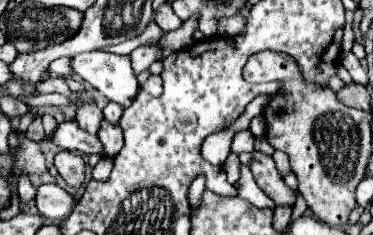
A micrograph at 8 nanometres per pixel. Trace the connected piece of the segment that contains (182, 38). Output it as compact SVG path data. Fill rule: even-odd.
M194 18L186 20L182 28L178 30L172 30L172 32L162 32L162 36L158 38L156 46L162 48L162 50L170 50L170 52L176 52L180 48L184 48L186 44L192 44L194 38L192 38L192 32L196 30L196 22Z

